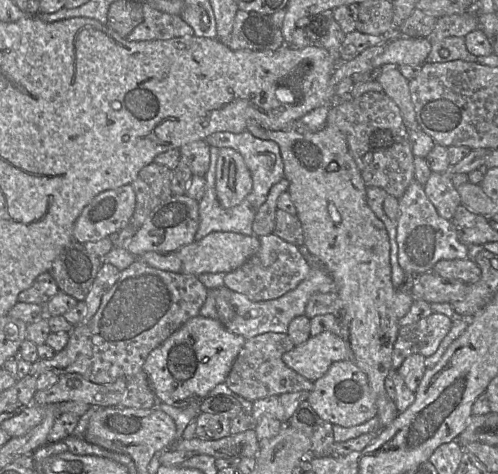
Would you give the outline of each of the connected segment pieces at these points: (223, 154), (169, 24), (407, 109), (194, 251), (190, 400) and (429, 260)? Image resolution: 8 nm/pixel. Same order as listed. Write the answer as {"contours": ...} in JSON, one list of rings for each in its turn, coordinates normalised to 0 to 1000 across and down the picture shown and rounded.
{"contours":[[[[442,312],[434,346],[434,407],[450,439],[482,430],[506,401],[506,371],[484,325]]],[[[287,6],[287,44],[253,78],[261,86],[339,84],[390,74],[390,63],[359,32],[345,32]]],[[[767,141],[757,171],[765,177],[769,194],[801,226],[817,272],[845,272],[827,217],[821,171],[805,156],[799,141]]],[[[426,489],[402,508],[378,515],[351,534],[365,553],[363,576],[400,582],[408,576],[460,576],[488,559],[522,523],[522,502],[512,494]]],[[[398,665],[303,741],[287,783],[317,848],[353,861],[396,857],[432,814],[452,806],[492,722],[488,709],[462,700],[438,673]]],[[[829,382],[801,422],[801,458],[795,466],[799,553],[809,572],[849,578],[865,574],[882,549],[938,546],[948,527],[928,515],[904,464],[886,458],[863,426],[851,392]]]]}

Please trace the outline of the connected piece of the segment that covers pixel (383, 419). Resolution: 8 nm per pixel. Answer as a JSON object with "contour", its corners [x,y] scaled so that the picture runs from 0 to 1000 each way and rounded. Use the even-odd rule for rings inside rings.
{"contour":[[[500,251],[494,274],[514,291],[544,295],[560,306],[570,344],[570,373],[580,382],[578,405],[608,481],[614,532],[665,580],[673,597],[673,614],[683,629],[683,650],[689,654],[685,711],[699,736],[699,757],[737,791],[757,859],[763,905],[691,932],[673,932],[667,939],[667,960],[691,962],[711,951],[725,951],[801,873],[791,846],[775,829],[771,806],[787,781],[787,745],[803,692],[801,675],[819,658],[831,629],[825,618],[805,616],[787,599],[781,496],[769,468],[739,432],[737,392],[701,319],[693,287],[659,264],[641,276],[624,276],[602,253],[570,272],[546,276],[522,264],[512,251]]]}

